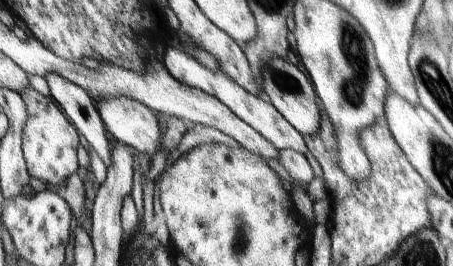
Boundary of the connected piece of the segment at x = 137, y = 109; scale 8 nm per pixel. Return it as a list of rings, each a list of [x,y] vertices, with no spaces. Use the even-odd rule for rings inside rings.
[[[126,97],[105,98],[97,109],[117,142],[151,156],[160,148],[162,132],[156,113],[141,102]]]

